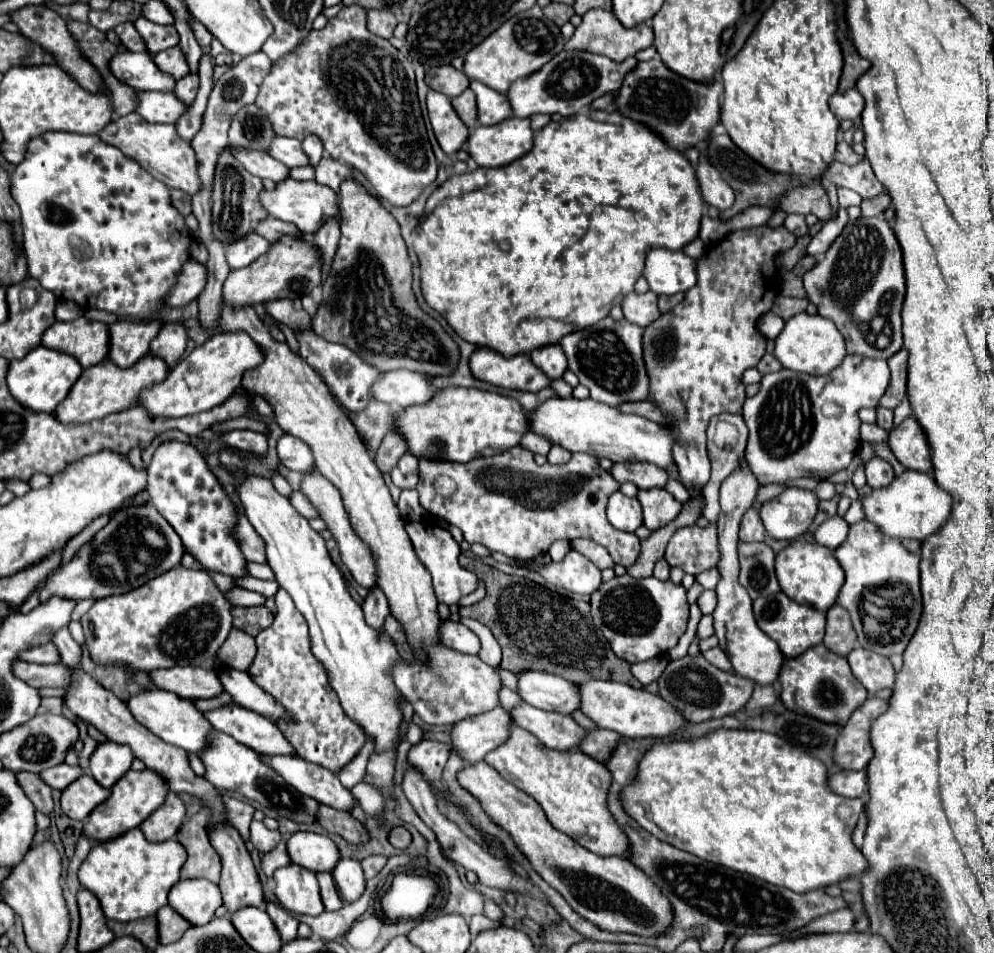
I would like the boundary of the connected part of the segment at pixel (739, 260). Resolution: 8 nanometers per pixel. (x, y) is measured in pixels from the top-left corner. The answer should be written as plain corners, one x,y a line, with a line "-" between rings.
753,227
743,231
729,233
719,245
715,245
705,257
697,259
697,285
685,293
685,299
673,307
669,313
663,313
655,323
649,323
643,329
643,361
649,375
651,395
647,401
663,409
663,415
671,419
665,425
675,439
673,461
679,467
681,481
685,487
703,487
709,481
709,455
705,447
705,431
709,419
719,413
739,413
745,401
745,385
741,381
743,371
755,367
765,355
765,337
755,329
759,315
767,313
779,293
777,273
775,273
775,255
777,251
787,251
795,245
795,235
785,227

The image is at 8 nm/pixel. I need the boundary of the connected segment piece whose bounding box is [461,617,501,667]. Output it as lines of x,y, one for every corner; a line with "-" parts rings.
461,617
461,623
465,623
479,637
479,641
481,641
479,659
483,659
491,667
497,667
501,663
501,647
495,641
495,637
489,633
489,629
483,623
479,623
475,619
467,619
467,617

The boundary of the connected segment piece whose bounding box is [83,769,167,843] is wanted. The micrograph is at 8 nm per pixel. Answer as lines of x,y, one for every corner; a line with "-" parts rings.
149,769
127,771
127,775
121,777
111,789
109,799
97,805
89,815
89,819
83,823
83,837
93,839
97,843
105,843
119,837
121,833
127,833
133,827
139,827
165,801
165,795
167,795
167,785
155,771

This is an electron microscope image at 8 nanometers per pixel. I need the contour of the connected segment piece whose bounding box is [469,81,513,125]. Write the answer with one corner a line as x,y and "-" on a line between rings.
471,81
469,87
477,95
477,109
479,109
481,125
497,125
513,115
507,95
499,95
499,91
491,91
491,87
479,81

